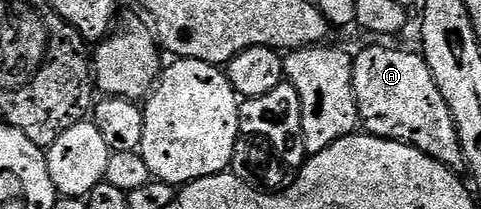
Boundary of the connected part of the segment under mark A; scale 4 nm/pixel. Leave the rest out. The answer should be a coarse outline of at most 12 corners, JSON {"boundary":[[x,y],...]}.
{"boundary":[[418,51],[353,56],[368,136],[464,167],[453,114]]}

